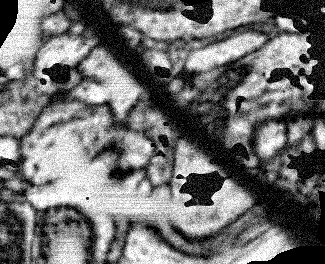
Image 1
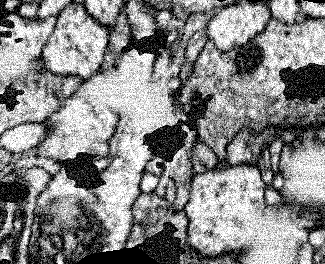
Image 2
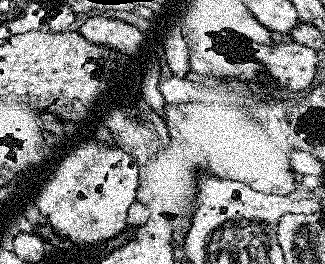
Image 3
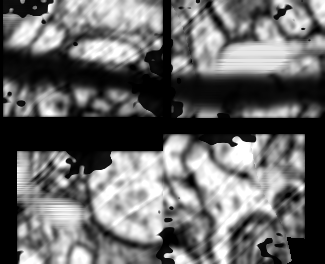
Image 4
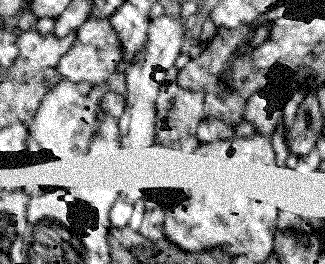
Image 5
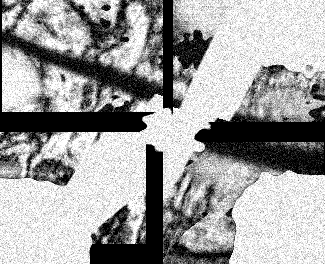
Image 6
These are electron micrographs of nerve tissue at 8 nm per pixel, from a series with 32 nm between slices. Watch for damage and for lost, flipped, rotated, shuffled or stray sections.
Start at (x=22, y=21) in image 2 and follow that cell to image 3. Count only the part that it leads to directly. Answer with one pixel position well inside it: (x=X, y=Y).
(x=294, y=63)

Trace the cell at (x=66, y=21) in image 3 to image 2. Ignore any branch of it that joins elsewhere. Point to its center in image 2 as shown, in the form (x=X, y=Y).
(x=285, y=5)

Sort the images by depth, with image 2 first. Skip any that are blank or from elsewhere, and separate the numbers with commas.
2, 6, 5, 4, 1, 3

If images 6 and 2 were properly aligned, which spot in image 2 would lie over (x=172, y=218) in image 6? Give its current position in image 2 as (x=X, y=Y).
(x=153, y=205)

